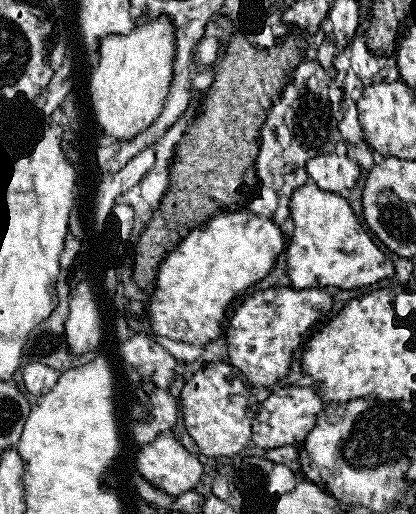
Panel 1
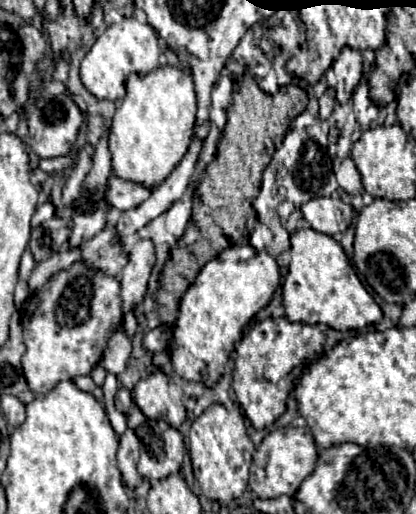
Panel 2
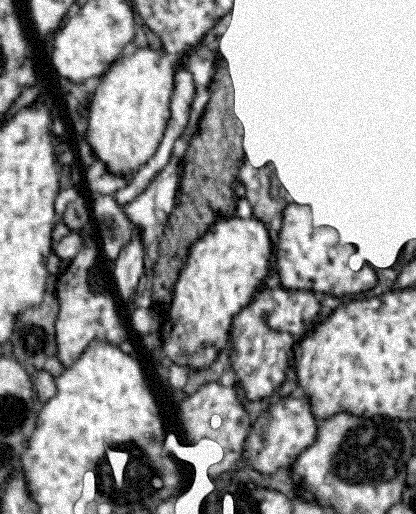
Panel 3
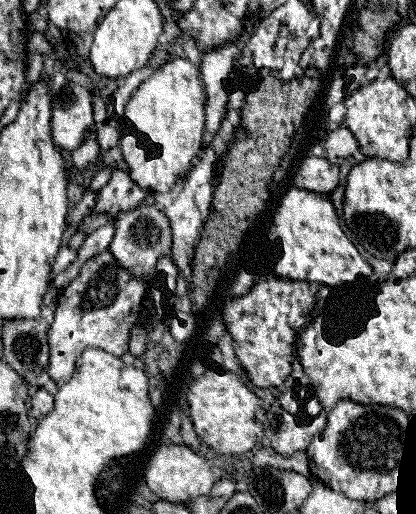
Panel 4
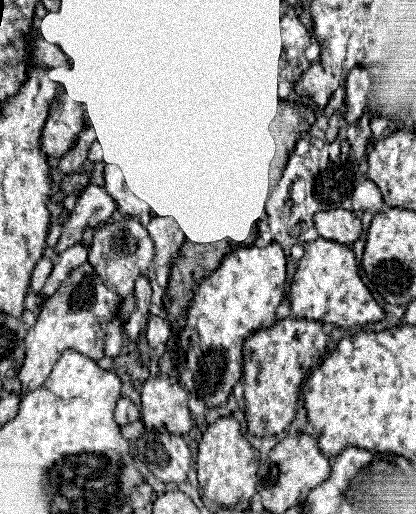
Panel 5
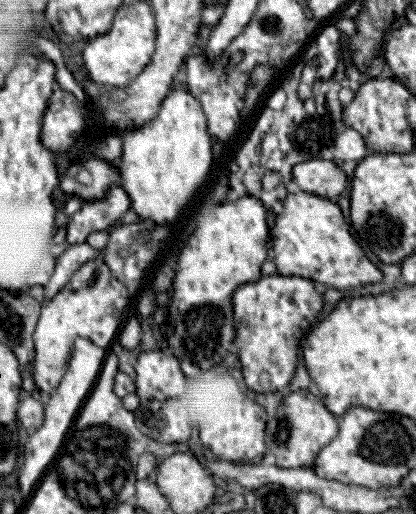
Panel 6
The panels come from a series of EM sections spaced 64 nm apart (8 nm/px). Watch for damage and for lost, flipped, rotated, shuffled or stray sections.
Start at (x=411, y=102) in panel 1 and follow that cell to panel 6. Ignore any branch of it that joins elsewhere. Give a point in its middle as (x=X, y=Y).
(x=386, y=114)

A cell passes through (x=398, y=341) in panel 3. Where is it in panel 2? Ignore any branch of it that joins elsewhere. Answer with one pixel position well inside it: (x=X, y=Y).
(x=386, y=389)

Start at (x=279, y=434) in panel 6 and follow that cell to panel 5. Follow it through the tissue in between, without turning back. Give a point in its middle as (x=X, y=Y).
(x=294, y=468)

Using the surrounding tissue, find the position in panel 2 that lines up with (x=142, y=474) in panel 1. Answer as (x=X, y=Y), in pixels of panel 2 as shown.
(x=150, y=507)

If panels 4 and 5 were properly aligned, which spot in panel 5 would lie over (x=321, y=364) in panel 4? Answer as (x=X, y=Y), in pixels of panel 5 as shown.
(x=326, y=408)

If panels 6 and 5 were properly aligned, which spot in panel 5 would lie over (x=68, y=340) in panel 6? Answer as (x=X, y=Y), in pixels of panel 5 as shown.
(x=55, y=348)

